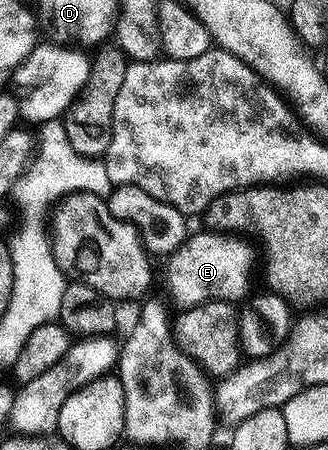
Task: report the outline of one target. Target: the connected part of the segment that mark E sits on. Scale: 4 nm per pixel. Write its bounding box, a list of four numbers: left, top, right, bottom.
[164,229,254,309]

